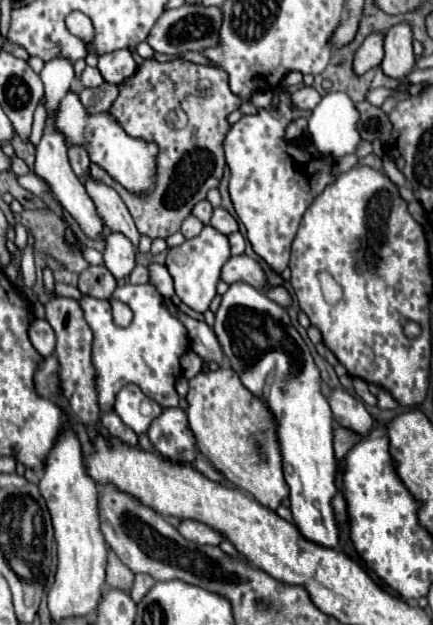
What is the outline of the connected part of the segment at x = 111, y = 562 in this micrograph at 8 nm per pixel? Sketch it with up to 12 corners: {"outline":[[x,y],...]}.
{"outline":[[108,551],[106,583],[130,591],[134,573]]}

